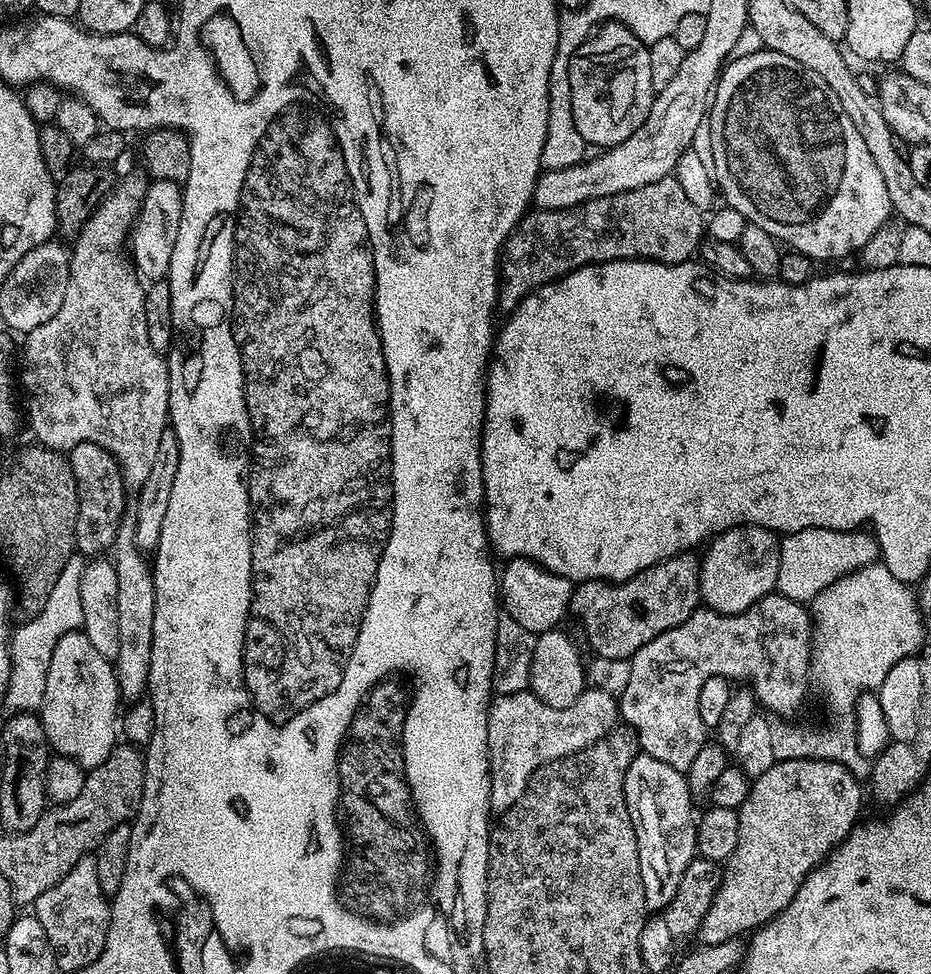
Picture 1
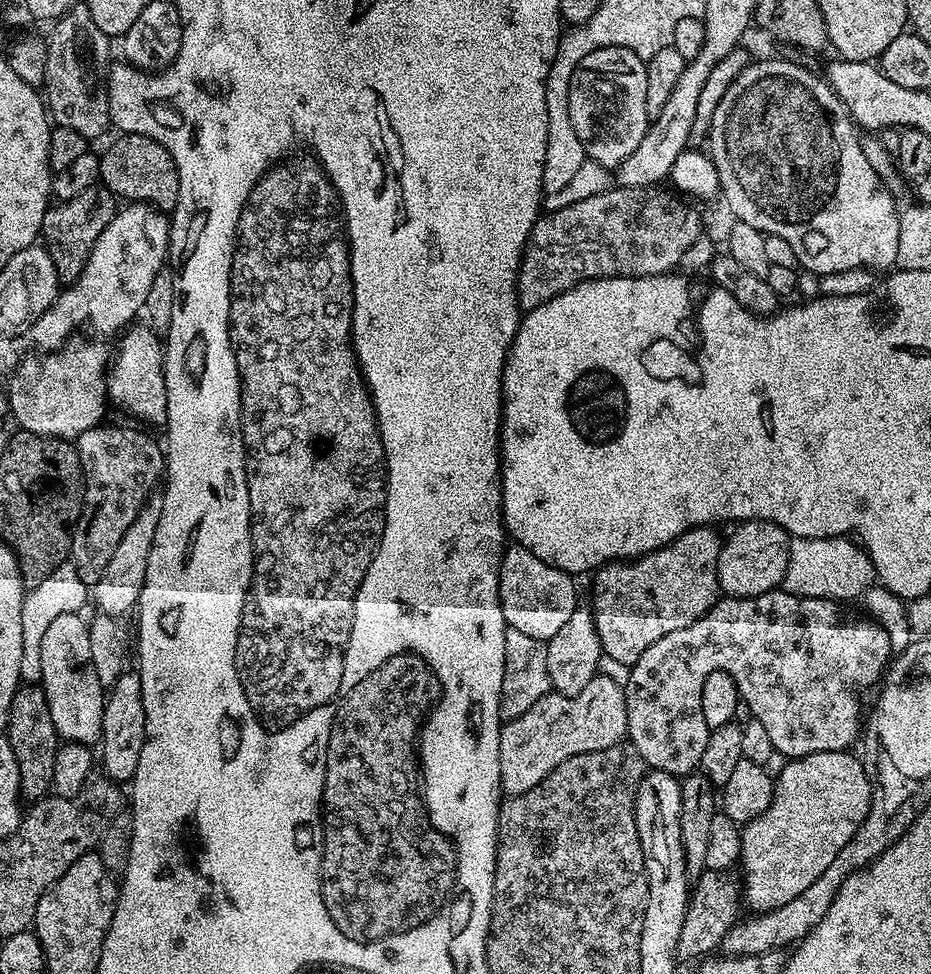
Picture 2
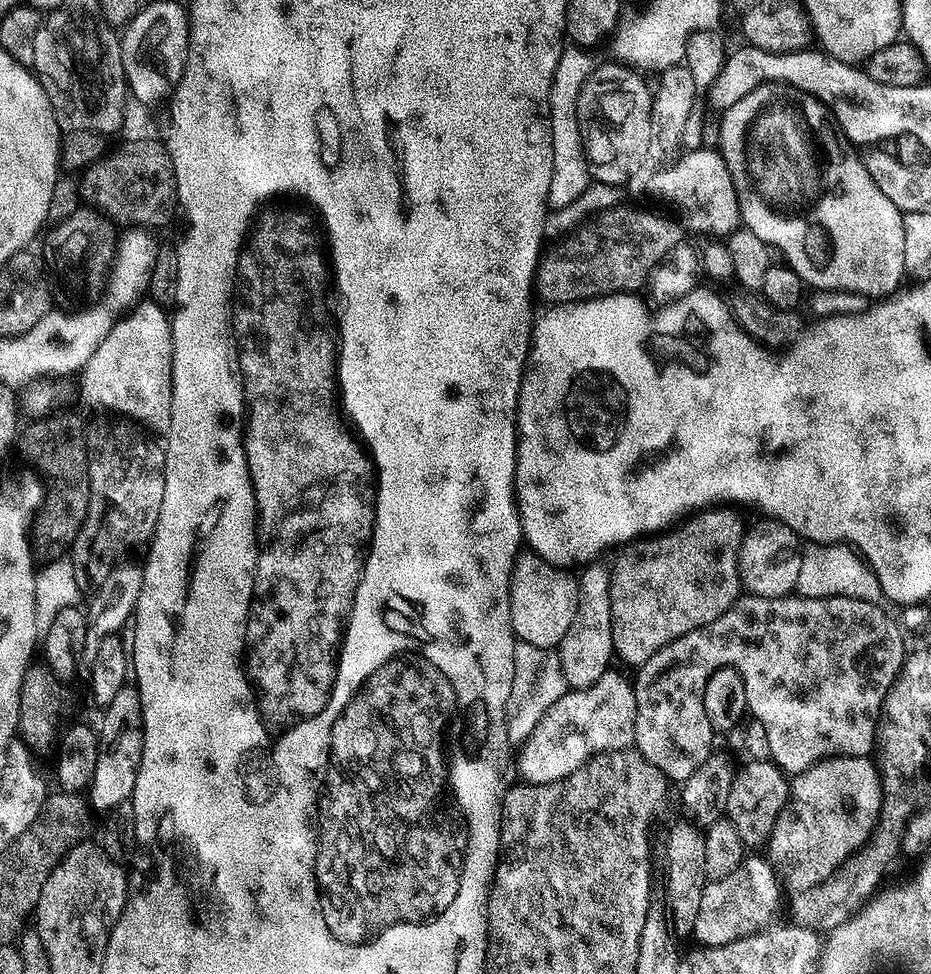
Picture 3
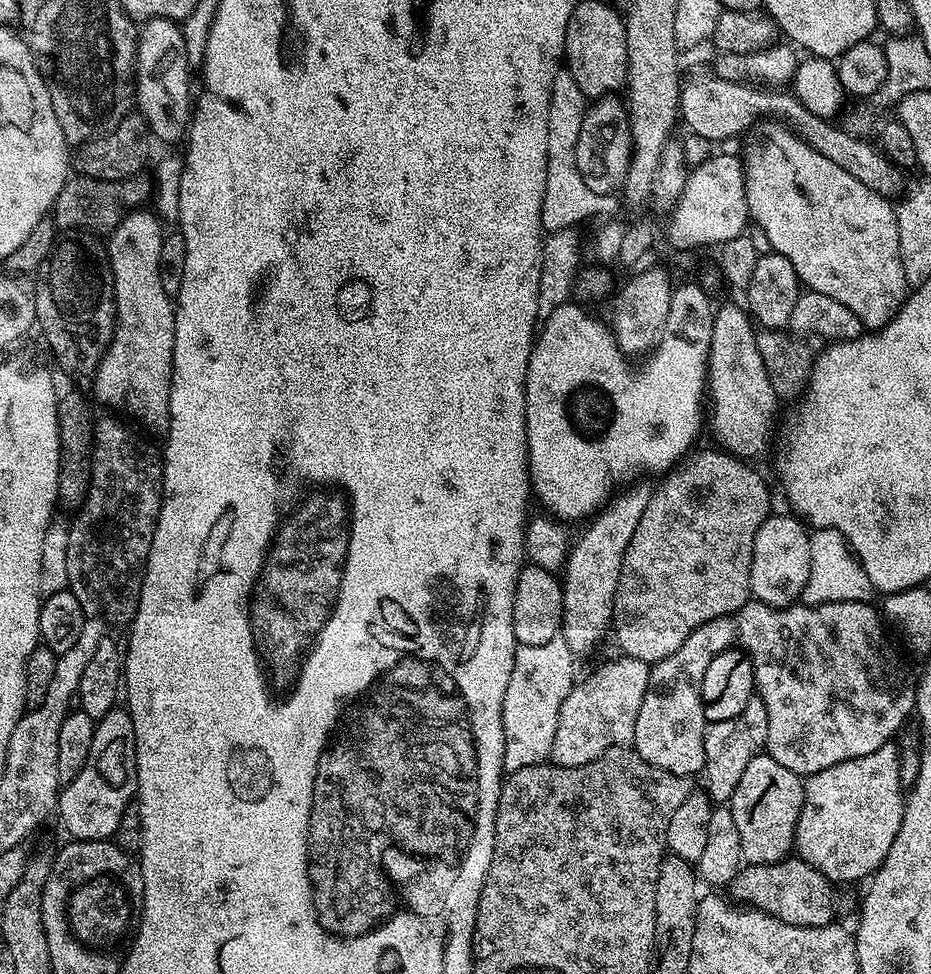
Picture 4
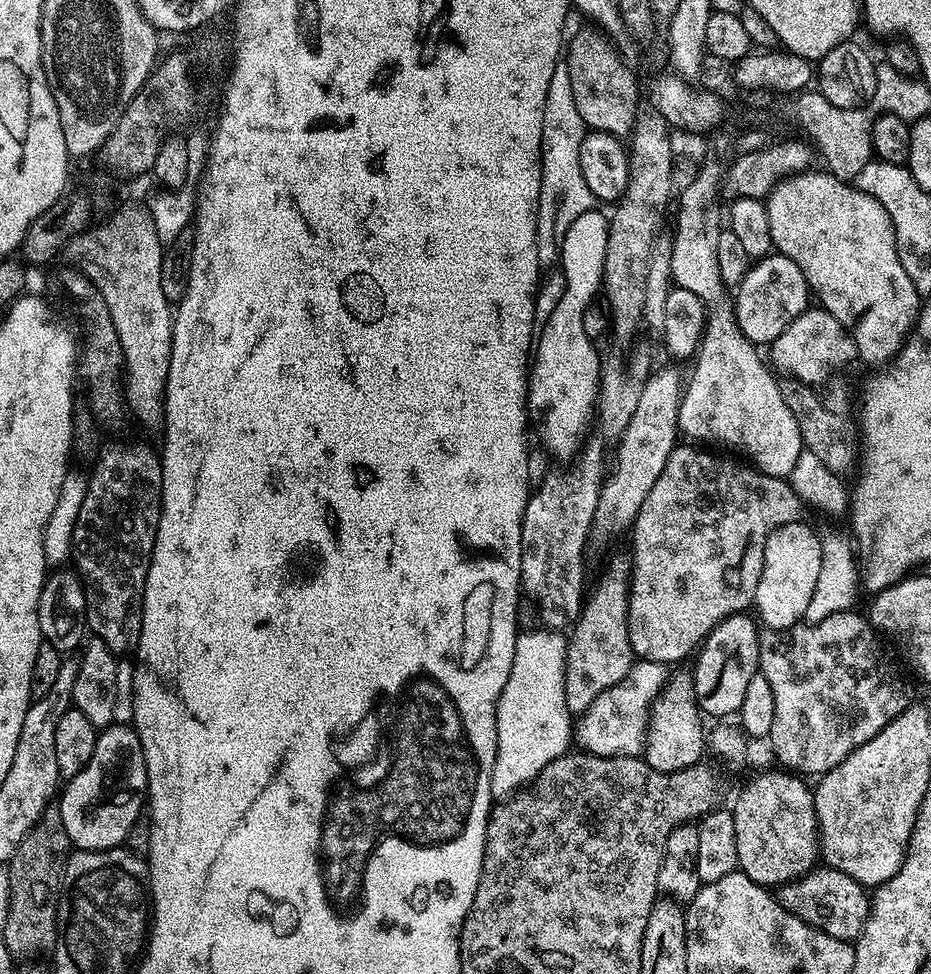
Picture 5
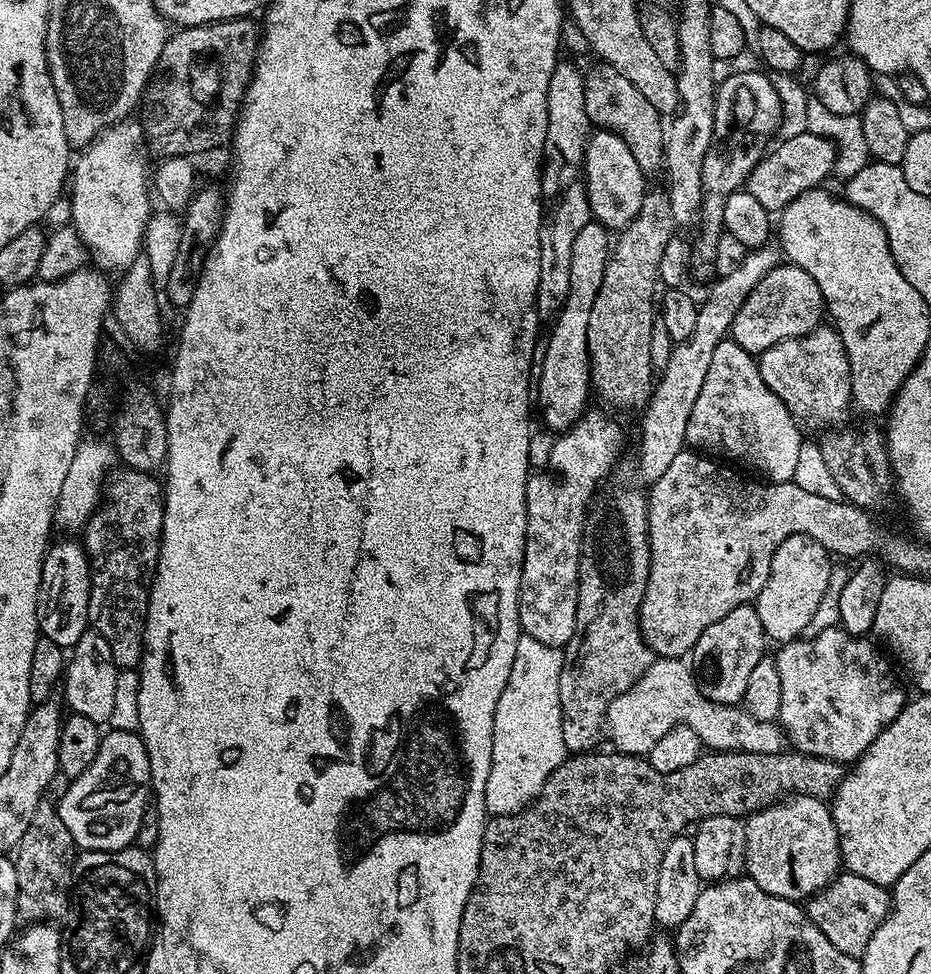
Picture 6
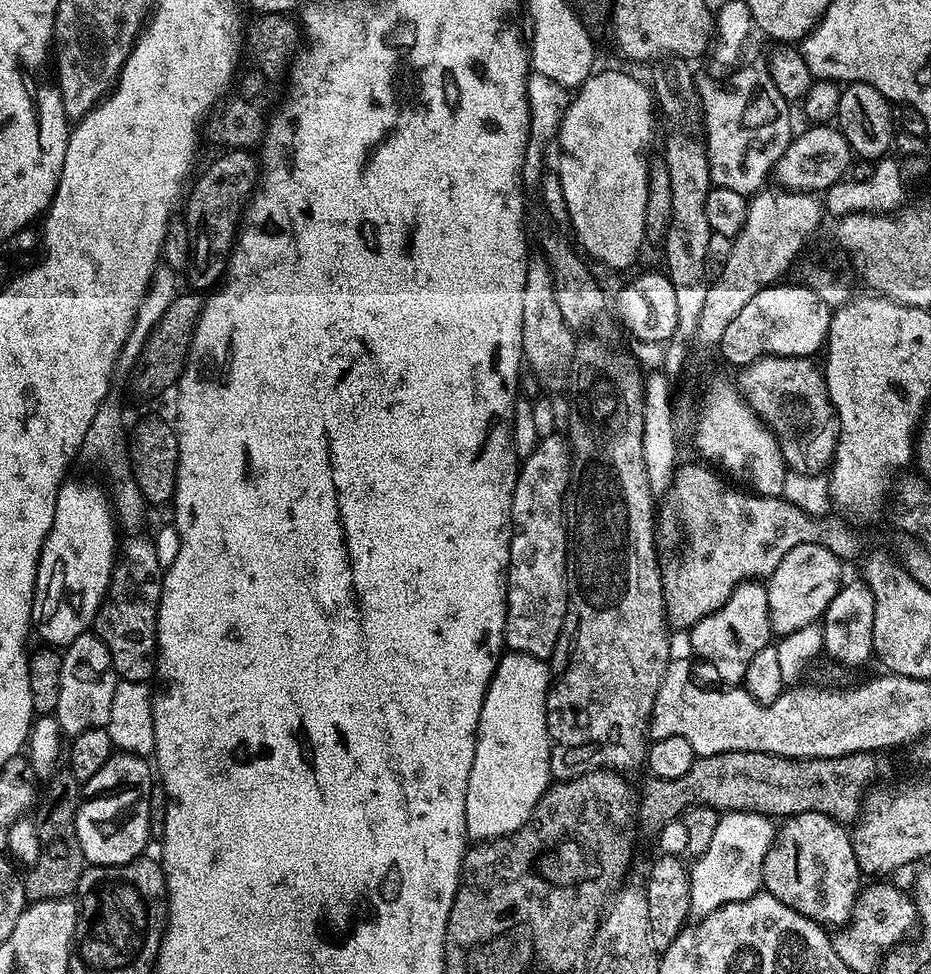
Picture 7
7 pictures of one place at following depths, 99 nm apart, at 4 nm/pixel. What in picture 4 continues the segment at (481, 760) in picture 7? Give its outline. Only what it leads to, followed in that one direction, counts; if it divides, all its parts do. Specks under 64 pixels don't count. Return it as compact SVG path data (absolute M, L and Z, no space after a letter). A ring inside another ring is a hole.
M560 634L540 646L517 647L514 670L510 670L510 686L506 686L506 698L502 702L505 773L522 770L522 766L543 764L551 757L558 714L562 702L566 702L566 694L574 687L572 663L570 646L566 646Z

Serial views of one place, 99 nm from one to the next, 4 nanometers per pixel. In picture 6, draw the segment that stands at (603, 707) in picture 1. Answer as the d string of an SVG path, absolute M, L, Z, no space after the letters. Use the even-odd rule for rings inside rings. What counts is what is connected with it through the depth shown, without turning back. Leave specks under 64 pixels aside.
M656 658L630 690L618 694L610 702L606 717L606 736L612 739L611 747L628 756L647 757L658 738L677 726L694 730L705 749L717 752L778 752L785 747L786 737L779 723L756 720L743 707L735 704L715 704L696 685L690 669L680 658Z

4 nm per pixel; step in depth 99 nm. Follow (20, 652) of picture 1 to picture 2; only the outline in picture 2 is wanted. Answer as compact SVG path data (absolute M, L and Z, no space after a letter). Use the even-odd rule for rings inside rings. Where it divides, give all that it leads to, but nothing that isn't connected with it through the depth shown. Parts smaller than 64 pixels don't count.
M64 561L53 574L44 578L38 586L25 593L22 606L22 663L20 677L25 683L39 683L42 674L42 639L51 623L59 615L83 611L90 598L88 584L82 580L81 571L73 561Z

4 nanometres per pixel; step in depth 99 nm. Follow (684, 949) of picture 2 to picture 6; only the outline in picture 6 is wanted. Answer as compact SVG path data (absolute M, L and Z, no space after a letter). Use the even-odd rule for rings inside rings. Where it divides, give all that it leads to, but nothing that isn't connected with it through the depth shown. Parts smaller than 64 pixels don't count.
M847 870L841 871L835 880L831 880L820 892L815 892L806 901L808 917L842 950L857 958L864 955L866 946L874 930L885 920L891 908L891 893L885 885L870 882L869 879L856 876Z

